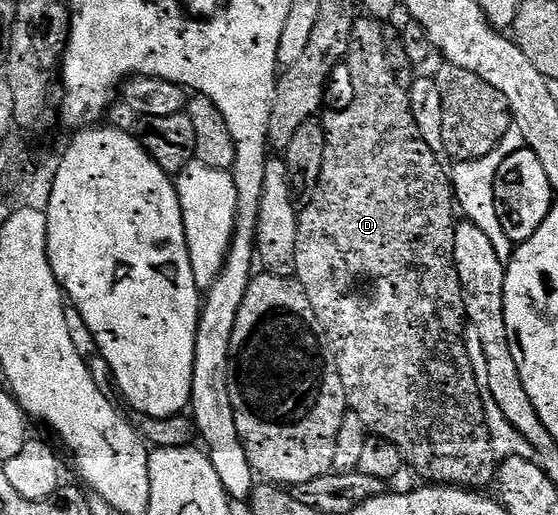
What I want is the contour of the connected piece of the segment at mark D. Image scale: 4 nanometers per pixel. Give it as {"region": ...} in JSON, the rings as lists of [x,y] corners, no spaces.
{"region":[[[366,16],[356,17],[353,24],[353,36],[349,44],[349,52],[345,59],[345,70],[351,73],[351,103],[344,108],[340,114],[335,114],[331,119],[326,119],[325,125],[327,128],[327,143],[325,144],[325,156],[323,157],[323,167],[321,168],[321,180],[317,184],[314,194],[310,195],[307,207],[302,207],[299,215],[299,227],[297,228],[297,268],[295,269],[295,278],[305,288],[305,296],[309,296],[309,304],[313,304],[313,312],[317,316],[319,325],[325,335],[326,341],[329,343],[332,358],[337,364],[337,372],[341,376],[341,384],[345,384],[345,396],[347,397],[347,405],[350,413],[361,416],[361,424],[365,424],[365,428],[376,438],[384,438],[393,444],[397,444],[397,448],[401,452],[404,463],[408,467],[411,466],[417,473],[431,484],[438,484],[441,486],[457,486],[460,488],[470,488],[476,492],[482,491],[483,486],[487,486],[496,481],[497,478],[497,459],[493,448],[491,447],[491,433],[487,427],[487,417],[485,416],[485,408],[483,407],[483,397],[479,391],[481,385],[480,375],[473,368],[473,364],[469,360],[469,352],[467,351],[467,343],[469,341],[469,323],[467,320],[467,313],[465,312],[465,300],[463,299],[463,289],[461,288],[461,280],[457,276],[457,264],[453,256],[453,240],[455,239],[455,228],[457,225],[457,203],[455,201],[455,192],[451,184],[448,171],[443,171],[443,166],[439,163],[440,155],[433,148],[429,148],[429,144],[425,144],[425,140],[421,140],[421,132],[417,128],[417,120],[413,120],[413,108],[411,107],[411,96],[408,91],[401,88],[401,84],[397,84],[397,80],[393,80],[393,72],[389,72],[389,63],[385,61],[385,44],[388,40],[388,35],[383,34],[384,23],[374,18]]]}

